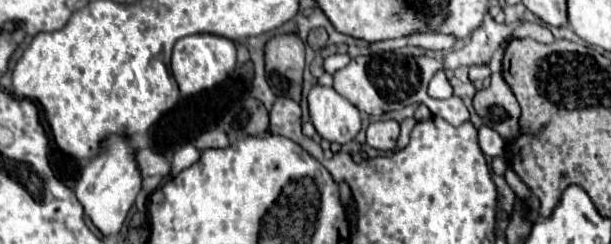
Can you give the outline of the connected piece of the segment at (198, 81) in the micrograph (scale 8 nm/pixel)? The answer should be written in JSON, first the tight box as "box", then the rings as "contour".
{"box":[171,34,237,96],"contour":[[[193,34],[181,38],[173,48],[171,60],[171,74],[179,84],[181,96],[193,96],[201,90],[209,90],[215,84],[223,82],[229,72],[233,72],[237,60],[235,44],[229,38],[215,36],[215,34]]]}

